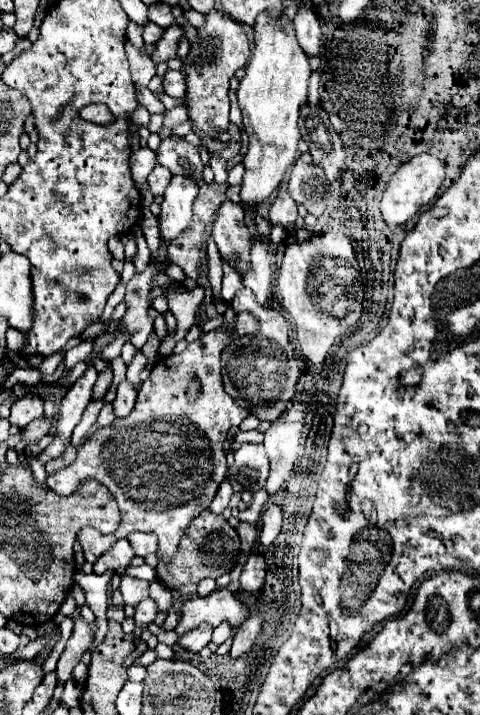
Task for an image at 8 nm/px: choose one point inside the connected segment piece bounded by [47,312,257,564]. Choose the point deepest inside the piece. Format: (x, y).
(163, 463)

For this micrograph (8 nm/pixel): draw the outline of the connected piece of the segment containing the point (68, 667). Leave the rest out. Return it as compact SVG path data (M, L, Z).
M83 618L75 620L73 634L71 634L71 638L67 640L65 652L61 654L59 664L57 664L57 670L55 670L55 672L57 672L57 682L59 682L59 684L65 684L65 682L71 678L73 668L79 664L83 652L85 652L85 650L89 648L89 644L91 644L91 640L93 640L91 626L89 626Z

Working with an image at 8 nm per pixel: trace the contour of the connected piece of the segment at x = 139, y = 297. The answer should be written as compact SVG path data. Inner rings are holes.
M153 258L143 272L135 274L127 282L127 294L125 294L127 312L115 330L105 332L95 340L95 344L93 344L95 352L101 352L107 344L111 344L115 338L119 338L123 334L127 334L129 342L137 348L141 348L149 340L149 336L153 334L153 320L149 318L153 282L159 274L167 272L169 264L171 262L167 258L161 262L155 262L155 258Z

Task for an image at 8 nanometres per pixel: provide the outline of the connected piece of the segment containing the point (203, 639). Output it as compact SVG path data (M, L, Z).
M201 624L195 630L187 632L181 636L179 646L191 650L191 652L199 652L203 646L207 646L211 642L211 634L213 634L213 626L209 624Z

